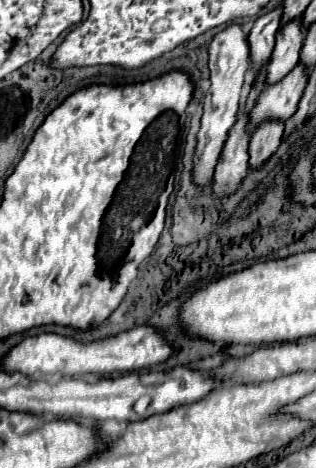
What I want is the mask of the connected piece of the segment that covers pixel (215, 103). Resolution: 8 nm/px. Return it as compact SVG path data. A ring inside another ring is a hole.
M229 23L223 31L219 31L209 45L209 69L211 69L211 89L205 95L205 111L199 129L199 141L195 151L195 169L193 181L197 185L207 185L213 179L213 167L219 159L219 151L223 147L223 139L227 139L227 131L235 123L235 115L239 111L239 95L245 83L245 75L251 67L247 31L241 23Z

